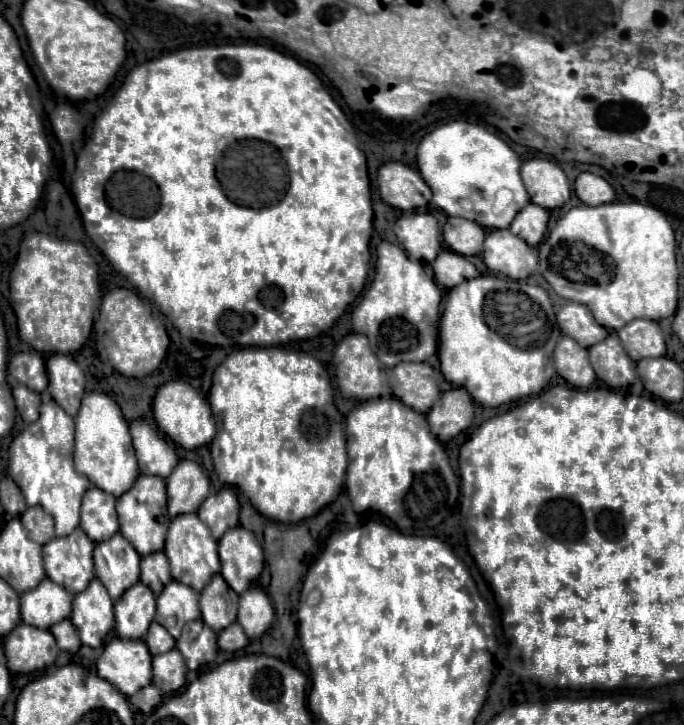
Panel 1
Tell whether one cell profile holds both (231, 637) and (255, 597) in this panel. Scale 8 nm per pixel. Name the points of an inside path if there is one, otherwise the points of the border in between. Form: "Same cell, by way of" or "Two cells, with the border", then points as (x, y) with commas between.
Two cells, with the border (237, 621), (238, 624), (242, 626), (243, 631), (246, 633), (246, 636), (250, 640)

